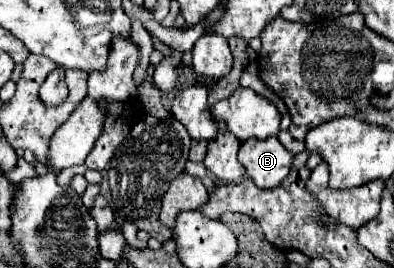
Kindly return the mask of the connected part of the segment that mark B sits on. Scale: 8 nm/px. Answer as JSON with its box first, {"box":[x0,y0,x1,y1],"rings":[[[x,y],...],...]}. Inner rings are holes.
{"box":[239,136,293,188],"rings":[[[277,136],[265,140],[249,138],[241,142],[239,162],[259,188],[275,188],[287,178],[293,154],[277,140]]]}

